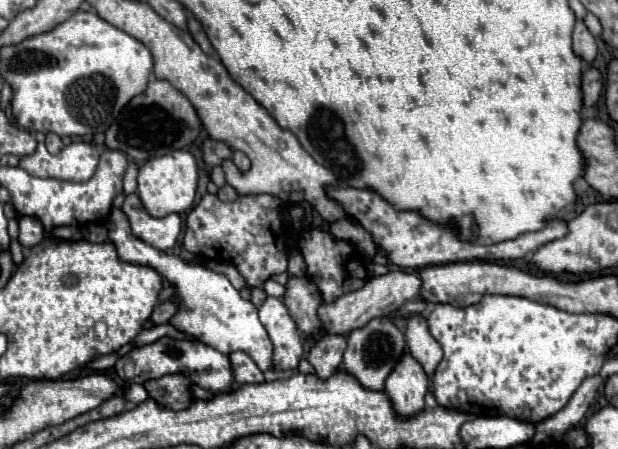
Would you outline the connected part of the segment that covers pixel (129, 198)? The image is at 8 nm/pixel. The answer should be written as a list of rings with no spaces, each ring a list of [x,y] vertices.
[[[127,194],[121,210],[131,224],[133,234],[139,240],[143,240],[159,250],[169,250],[177,244],[179,234],[181,234],[179,214],[169,214],[165,218],[153,218],[145,212],[137,194]]]

